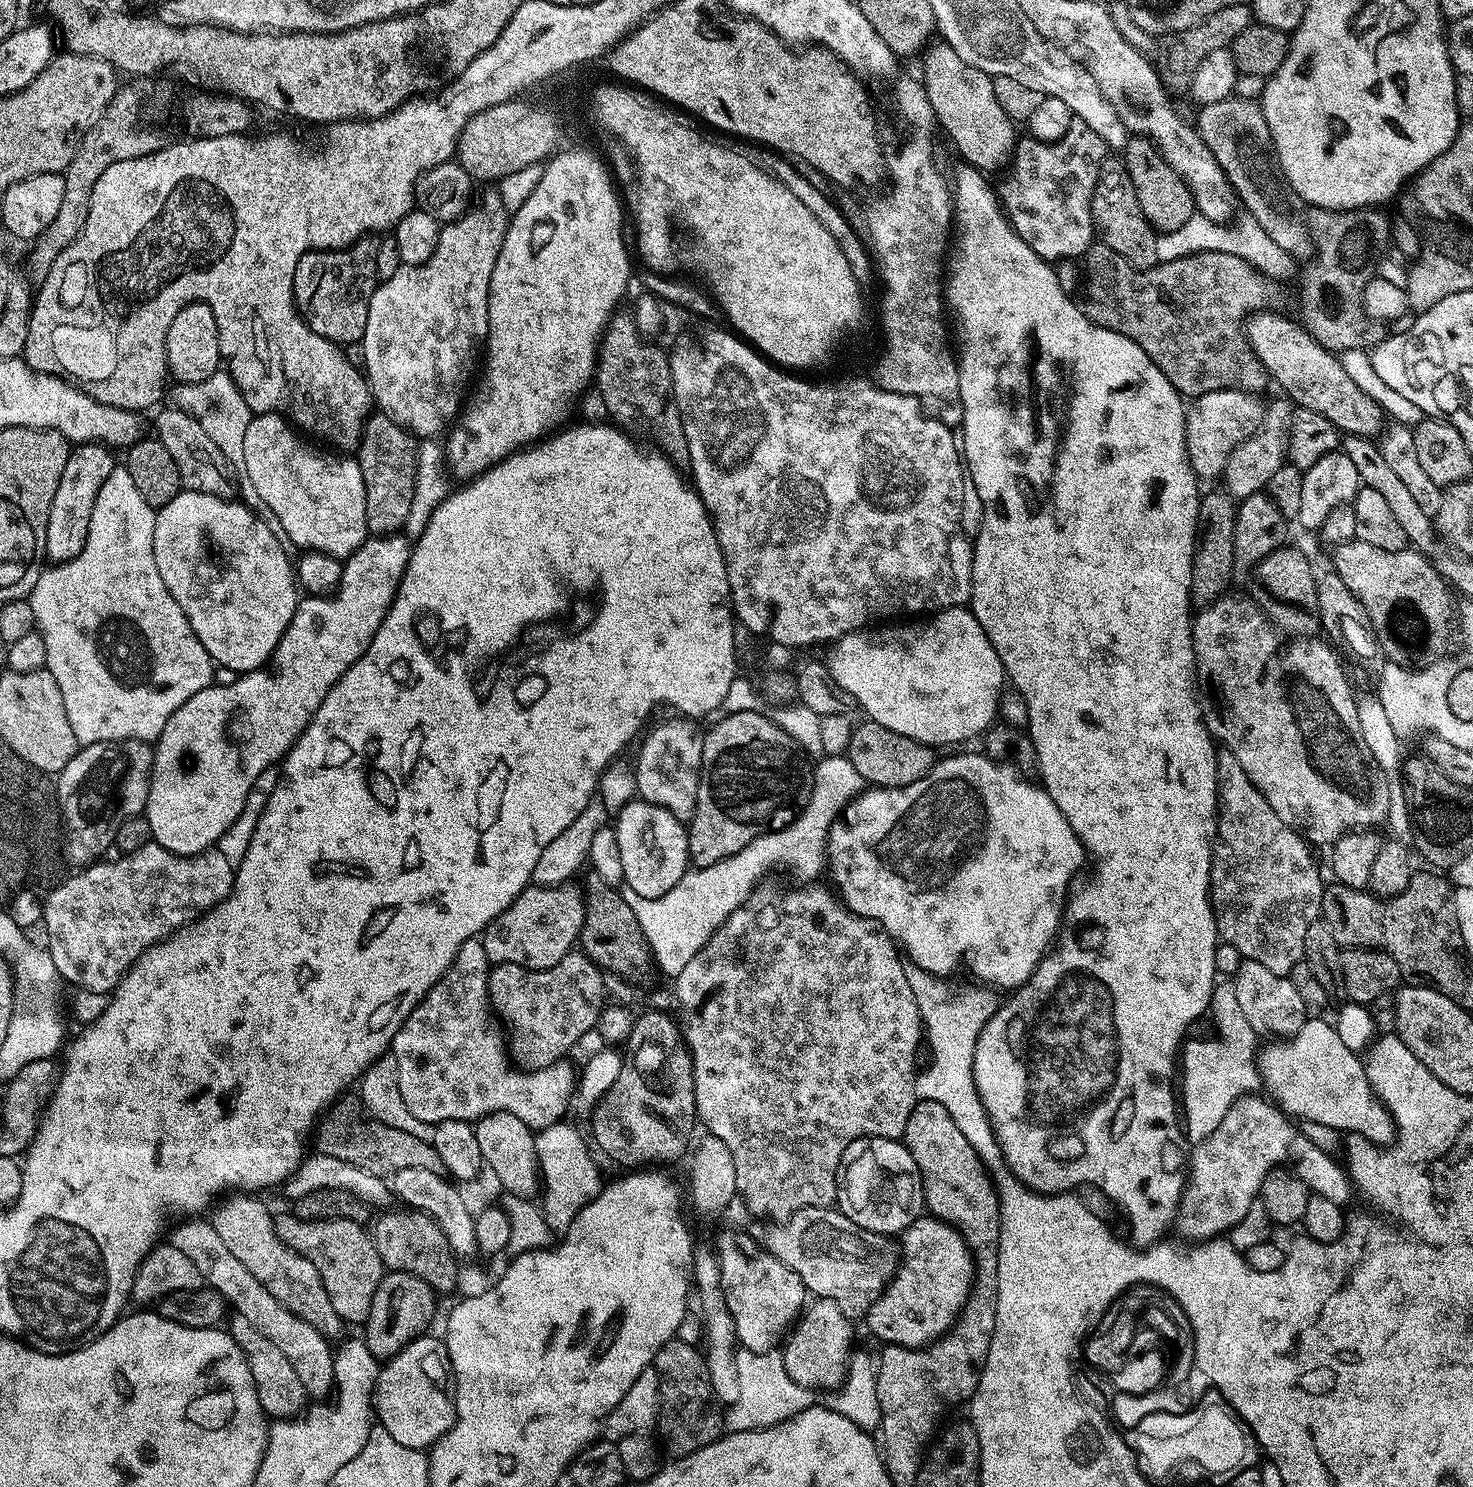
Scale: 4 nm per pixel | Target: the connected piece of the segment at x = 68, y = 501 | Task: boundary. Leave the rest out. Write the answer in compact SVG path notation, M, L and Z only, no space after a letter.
M100 442L80 444L69 451L65 469L62 470L54 499L50 504L50 514L47 515L44 554L49 561L69 560L71 556L77 556L82 550L98 491L116 467L116 461L111 453L113 454L113 451Z

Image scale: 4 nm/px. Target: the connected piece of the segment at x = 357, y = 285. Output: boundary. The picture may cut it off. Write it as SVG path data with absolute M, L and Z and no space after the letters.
M369 234L342 248L308 252L298 262L290 296L296 299L296 311L314 334L322 334L322 338L341 346L359 345L363 341L370 298L378 283L375 270L378 248L377 237Z

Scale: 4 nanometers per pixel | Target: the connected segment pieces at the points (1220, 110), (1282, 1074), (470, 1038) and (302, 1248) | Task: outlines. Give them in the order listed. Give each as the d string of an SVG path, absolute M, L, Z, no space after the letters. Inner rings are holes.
M1233 94L1220 104L1206 104L1199 109L1200 117L1194 120L1195 127L1200 133L1202 142L1210 146L1210 154L1218 158L1218 166L1226 174L1226 178L1232 183L1232 189L1236 191L1236 199L1246 211L1252 215L1252 220L1257 224L1259 231L1268 236L1270 242L1282 250L1288 251L1292 257L1302 258L1313 255L1314 249L1310 230L1307 226L1307 211L1304 199L1291 186L1284 177L1284 171L1274 150L1274 142L1270 138L1270 126L1266 126L1266 114L1262 114L1259 103L1255 100L1242 100Z
M1308 1018L1302 1027L1295 1033L1295 1035L1289 1037L1285 1042L1274 1042L1271 1043L1274 1045L1272 1045L1270 1048L1261 1047L1259 1049L1258 1063L1260 1079L1263 1087L1266 1090L1268 1087L1269 1093L1267 1092L1267 1095L1271 1097L1273 1101L1275 1101L1281 1112L1287 1114L1289 1117L1295 1118L1297 1121L1309 1119L1311 1122L1320 1122L1324 1126L1335 1128L1340 1134L1345 1134L1345 1132L1353 1132L1351 1134L1353 1137L1366 1140L1368 1143L1375 1146L1388 1146L1392 1144L1396 1139L1397 1127L1392 1118L1392 1114L1389 1112L1386 1105L1381 1102L1380 1097L1376 1095L1376 1091L1372 1089L1369 1069L1366 1067L1366 1064L1363 1064L1363 1062L1359 1060L1360 1056L1357 1055L1355 1051L1348 1048L1348 1046L1342 1042L1342 1039L1339 1038L1335 1023L1328 1021L1327 1024L1326 1021L1327 1019L1324 1018Z
M456 961L450 962L450 966L446 970L443 978L432 987L432 989L420 999L419 1004L413 1008L408 1017L404 1019L408 1023L408 1028L401 1026L404 1032L398 1030L400 1040L392 1039L392 1047L390 1052L400 1052L400 1061L396 1063L398 1068L404 1068L404 1064L408 1064L408 1076L424 1076L424 1100L412 1100L412 1108L410 1114L416 1112L414 1118L424 1116L424 1122L427 1124L438 1125L446 1122L444 1116L470 1116L474 1122L480 1117L489 1115L491 1112L508 1111L514 1114L515 1117L520 1118L522 1122L528 1124L528 1127L533 1130L541 1128L548 1128L549 1125L563 1121L565 1119L564 1111L569 1111L573 1093L576 1091L578 1076L568 1062L561 1062L558 1064L551 1064L546 1068L540 1068L539 1071L531 1074L516 1074L520 1076L508 1076L508 1068L510 1069L510 1060L506 1053L506 1044L503 1039L498 1040L495 1032L491 1026L488 1025L488 1016L490 1020L490 1005L488 1002L488 974L490 971L489 964L457 964ZM432 1080L436 1080L436 1088L444 1088L444 1092L436 1092L436 1100L428 1100L428 1088L432 1088Z
M291 1211L284 1212L281 1216L279 1213L275 1222L278 1238L302 1254L302 1258L314 1262L314 1270L318 1270L318 1278L322 1278L322 1282L340 1280L340 1292L336 1292L336 1296L352 1296L352 1316L348 1316L344 1324L363 1325L370 1314L375 1291L386 1273L369 1229L353 1220L303 1220Z

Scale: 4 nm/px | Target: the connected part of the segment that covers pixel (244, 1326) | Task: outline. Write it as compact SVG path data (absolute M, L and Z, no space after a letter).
M233 1315L227 1321L226 1331L232 1335L234 1342L242 1350L246 1362L250 1366L250 1378L254 1378L254 1390L258 1390L258 1402L262 1406L265 1417L268 1418L291 1418L304 1411L306 1407L306 1393L302 1386L302 1378L298 1378L298 1370L290 1366L286 1354L266 1338L244 1316Z

